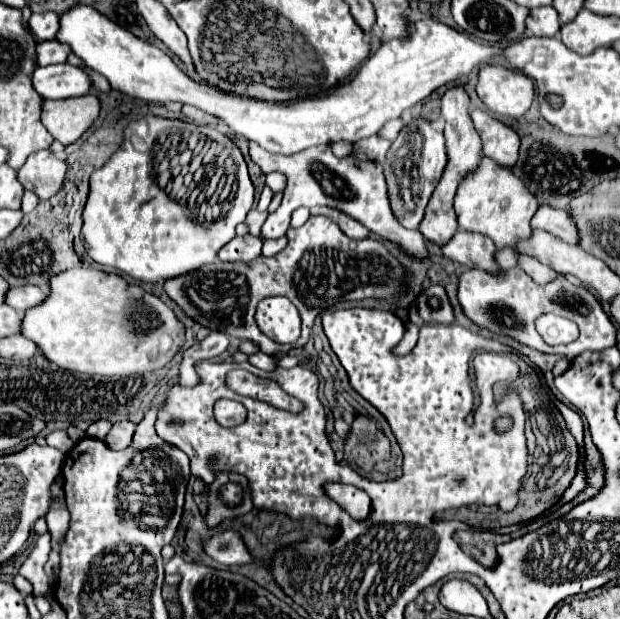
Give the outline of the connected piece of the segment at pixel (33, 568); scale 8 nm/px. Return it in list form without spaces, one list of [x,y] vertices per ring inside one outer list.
[[[47,531],[47,533],[43,533],[39,537],[35,549],[31,551],[31,555],[27,557],[27,561],[19,569],[19,573],[23,577],[27,577],[29,581],[33,581],[33,593],[37,597],[43,597],[45,595],[45,589],[49,589],[49,577],[43,571],[43,565],[47,561],[49,551],[51,551],[51,541],[49,541],[49,531]]]

